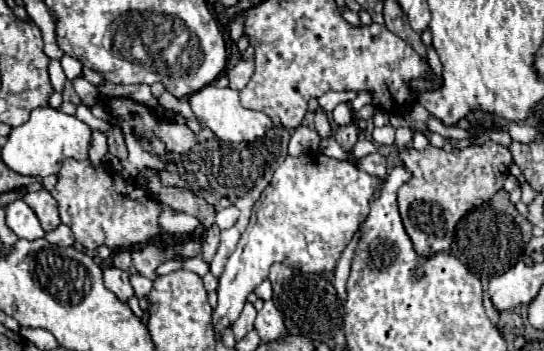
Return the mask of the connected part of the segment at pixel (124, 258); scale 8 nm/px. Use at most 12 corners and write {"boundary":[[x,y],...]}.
{"boundary":[[128,250],[116,252],[112,260],[120,270],[132,266]]}

